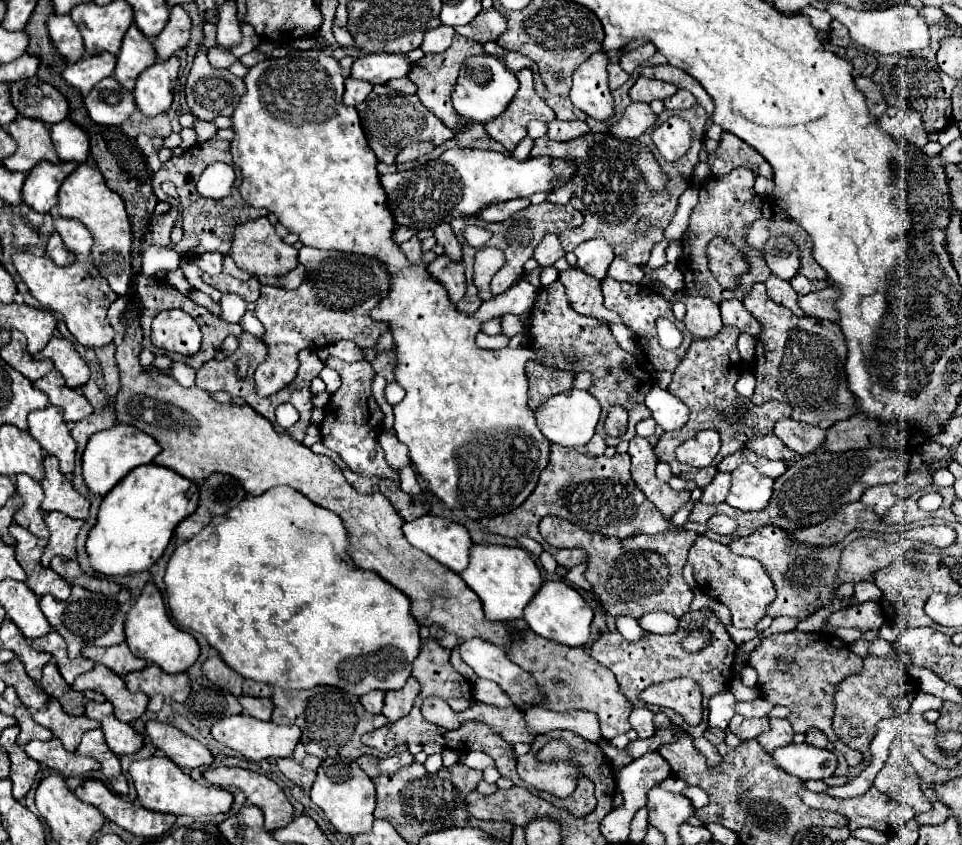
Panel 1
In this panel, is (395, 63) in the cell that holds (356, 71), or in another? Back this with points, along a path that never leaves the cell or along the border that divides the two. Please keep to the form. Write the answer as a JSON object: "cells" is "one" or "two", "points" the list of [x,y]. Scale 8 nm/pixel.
{"cells":"one","points":[[383,65]]}

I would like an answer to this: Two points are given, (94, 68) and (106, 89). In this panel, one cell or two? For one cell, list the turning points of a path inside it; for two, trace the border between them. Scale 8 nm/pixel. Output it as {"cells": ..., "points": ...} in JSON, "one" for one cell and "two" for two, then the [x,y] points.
{"cells":"two","points":[[84,97],[87,97],[101,80],[113,75]]}

